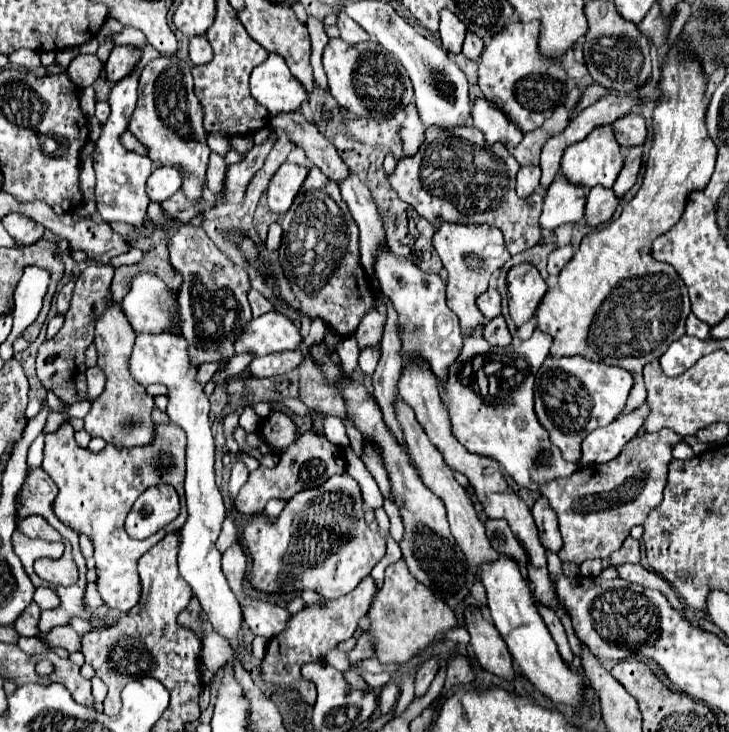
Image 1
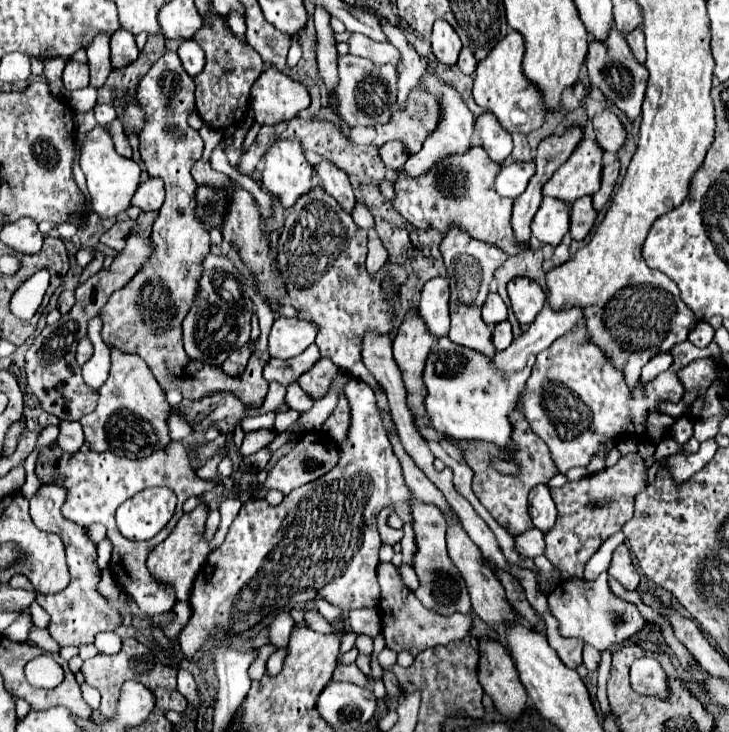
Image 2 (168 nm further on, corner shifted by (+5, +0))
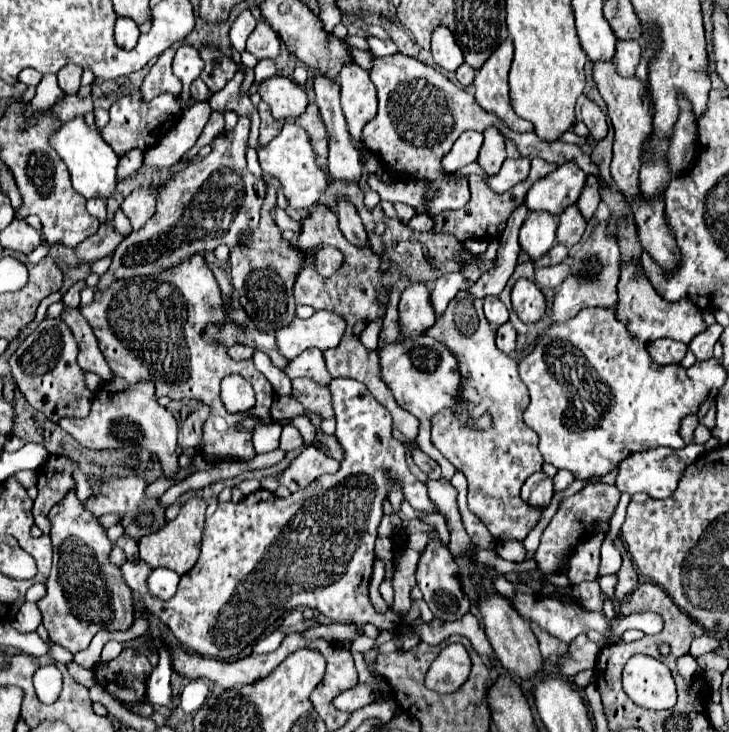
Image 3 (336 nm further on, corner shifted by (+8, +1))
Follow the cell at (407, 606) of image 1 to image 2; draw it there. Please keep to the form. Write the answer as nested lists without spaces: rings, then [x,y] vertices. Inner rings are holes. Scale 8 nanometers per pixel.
[[[380,563],[378,565],[378,583],[380,583],[380,603],[378,611],[382,611],[382,631],[386,637],[386,647],[394,651],[410,651],[412,655],[418,655],[424,649],[446,645],[456,639],[468,637],[472,629],[472,615],[450,615],[450,617],[438,617],[436,613],[430,613],[416,597],[414,593],[402,583],[398,571],[392,563]]]

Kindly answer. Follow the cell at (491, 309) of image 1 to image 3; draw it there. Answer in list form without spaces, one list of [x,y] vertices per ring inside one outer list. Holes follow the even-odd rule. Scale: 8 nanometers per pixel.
[[[485,296],[483,302],[485,302],[485,318],[489,324],[501,326],[509,320],[509,312],[497,296]]]

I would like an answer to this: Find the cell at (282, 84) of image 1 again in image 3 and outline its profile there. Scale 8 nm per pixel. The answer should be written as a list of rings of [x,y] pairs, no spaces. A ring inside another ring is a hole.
[[[271,76],[259,84],[261,100],[269,104],[275,120],[297,118],[305,112],[307,94],[285,76]]]

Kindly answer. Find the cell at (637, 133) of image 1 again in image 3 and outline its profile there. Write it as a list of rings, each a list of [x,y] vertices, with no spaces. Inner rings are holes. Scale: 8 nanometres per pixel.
[[[585,100],[583,106],[581,106],[581,120],[585,122],[585,126],[589,128],[589,136],[593,136],[593,140],[603,140],[607,136],[607,118],[603,114],[603,110],[591,102],[591,100]]]

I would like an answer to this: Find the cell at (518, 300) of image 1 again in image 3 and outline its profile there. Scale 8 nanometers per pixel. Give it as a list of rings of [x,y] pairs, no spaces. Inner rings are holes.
[[[519,278],[511,290],[511,302],[515,314],[527,322],[539,322],[545,312],[545,298],[541,290],[527,278]]]

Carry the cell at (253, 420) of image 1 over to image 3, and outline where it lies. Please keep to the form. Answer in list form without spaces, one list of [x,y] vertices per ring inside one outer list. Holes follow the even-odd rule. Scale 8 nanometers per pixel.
[[[271,422],[271,424],[257,424],[253,430],[253,446],[255,452],[271,452],[279,446],[279,436],[281,436],[281,424]]]

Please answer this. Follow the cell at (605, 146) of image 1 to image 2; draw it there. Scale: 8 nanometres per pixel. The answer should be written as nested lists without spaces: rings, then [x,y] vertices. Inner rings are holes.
[[[584,139],[570,159],[542,187],[542,195],[572,203],[578,197],[594,195],[602,173],[602,149],[594,139]]]

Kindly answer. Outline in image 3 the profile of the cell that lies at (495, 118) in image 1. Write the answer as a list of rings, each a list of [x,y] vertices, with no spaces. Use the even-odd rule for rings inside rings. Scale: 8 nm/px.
[[[487,128],[487,132],[483,132],[485,142],[481,146],[479,152],[479,164],[487,174],[497,174],[501,164],[505,162],[505,140],[501,136],[501,132],[497,128]]]

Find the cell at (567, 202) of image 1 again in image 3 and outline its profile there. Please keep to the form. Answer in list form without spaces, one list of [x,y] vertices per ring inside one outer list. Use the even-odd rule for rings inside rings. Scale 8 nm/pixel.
[[[529,212],[523,228],[519,230],[519,244],[529,258],[537,260],[553,248],[557,232],[557,218],[549,212]]]

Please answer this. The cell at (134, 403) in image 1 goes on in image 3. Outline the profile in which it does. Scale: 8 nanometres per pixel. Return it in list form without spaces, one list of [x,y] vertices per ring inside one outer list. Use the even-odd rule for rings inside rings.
[[[113,376],[105,380],[101,388],[93,396],[91,412],[81,420],[59,420],[59,426],[69,432],[83,448],[89,450],[149,450],[159,456],[163,472],[167,476],[175,476],[179,470],[177,464],[177,424],[171,412],[157,402],[155,386],[151,380],[139,380],[135,384]]]

